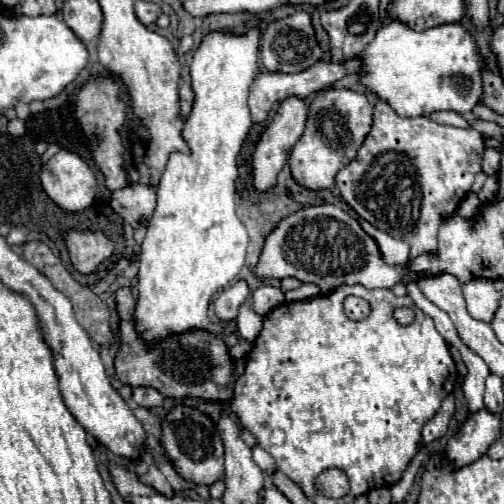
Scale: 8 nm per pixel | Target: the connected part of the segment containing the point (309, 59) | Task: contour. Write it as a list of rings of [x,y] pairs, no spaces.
[[[295,12],[287,18],[279,18],[269,22],[263,40],[261,40],[261,62],[269,72],[301,72],[311,68],[323,58],[323,52],[315,40],[315,32],[311,26],[311,16],[309,12]]]

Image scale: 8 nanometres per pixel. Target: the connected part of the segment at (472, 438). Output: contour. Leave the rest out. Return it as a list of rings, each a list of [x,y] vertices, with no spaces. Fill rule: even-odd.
[[[479,410],[467,418],[459,434],[447,442],[445,454],[453,466],[465,466],[481,458],[501,436],[501,416]]]

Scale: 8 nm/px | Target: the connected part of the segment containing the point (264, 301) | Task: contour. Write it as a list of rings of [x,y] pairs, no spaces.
[[[261,286],[255,290],[253,294],[253,310],[261,316],[269,314],[273,308],[277,308],[279,304],[285,302],[285,296],[281,292],[281,288],[271,288],[271,286]]]

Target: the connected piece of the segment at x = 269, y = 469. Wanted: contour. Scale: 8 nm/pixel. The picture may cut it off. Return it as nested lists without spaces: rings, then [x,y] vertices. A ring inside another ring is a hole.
[[[259,446],[253,448],[253,460],[261,466],[261,470],[263,470],[265,474],[275,474],[275,472],[277,472],[275,458],[273,458],[269,452],[265,452],[263,448],[259,448]]]

